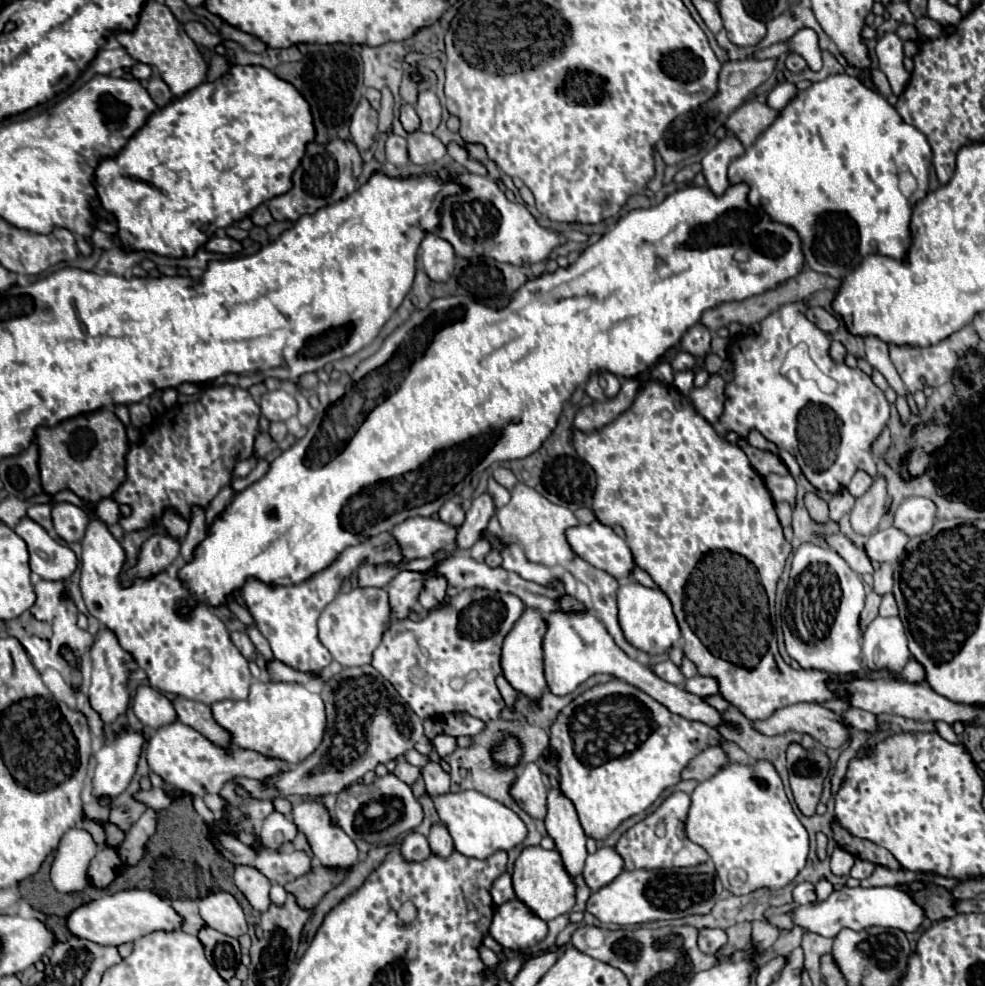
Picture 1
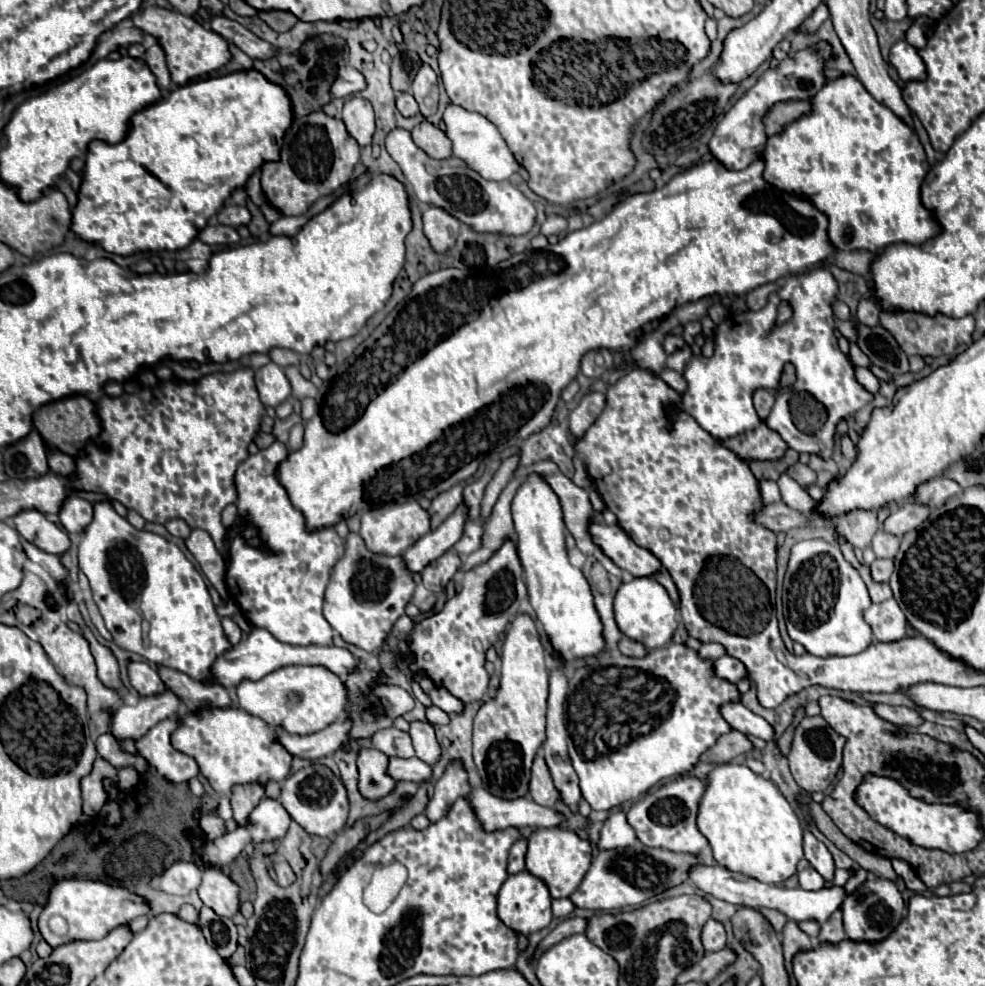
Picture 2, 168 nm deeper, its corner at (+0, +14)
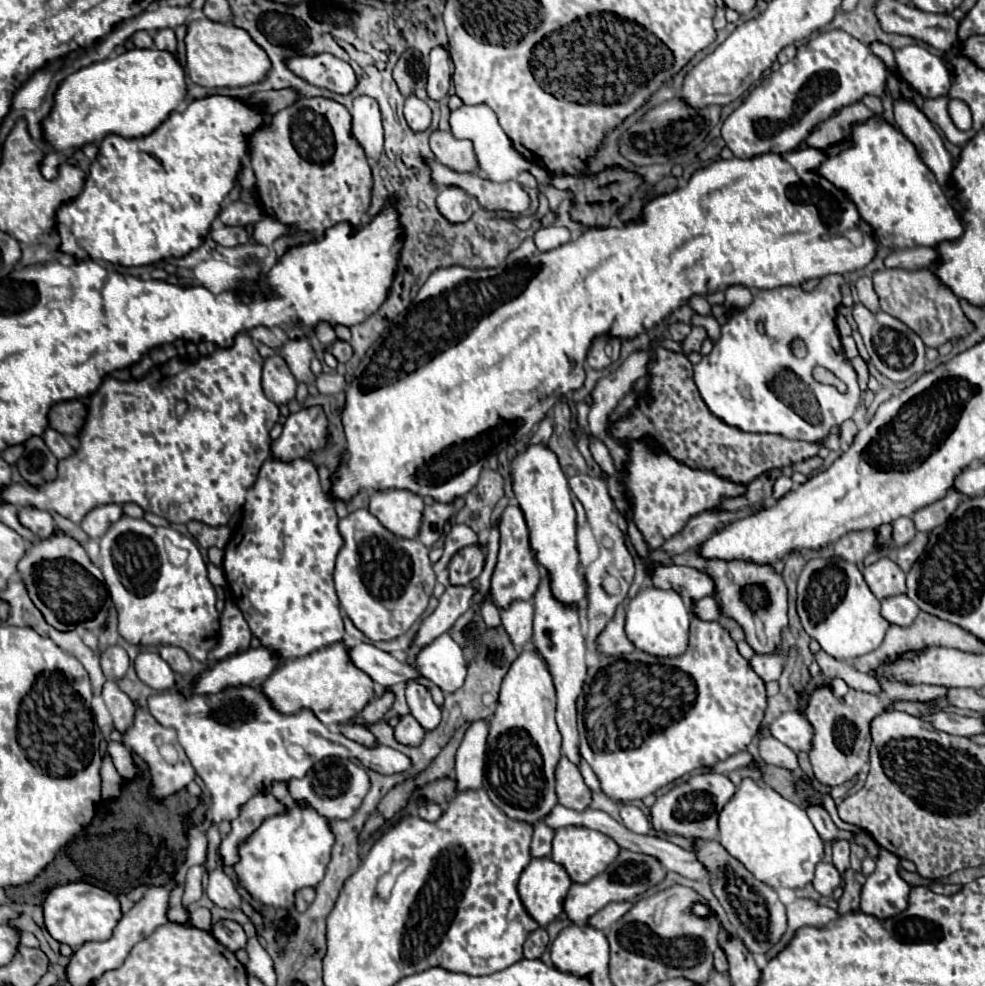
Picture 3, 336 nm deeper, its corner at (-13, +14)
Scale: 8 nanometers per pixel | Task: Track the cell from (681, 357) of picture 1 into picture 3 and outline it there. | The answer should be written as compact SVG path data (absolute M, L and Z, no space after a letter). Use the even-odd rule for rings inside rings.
M682 322L672 324L672 326L670 326L670 334L672 334L672 340L684 342L684 338L690 334L690 324L682 324Z

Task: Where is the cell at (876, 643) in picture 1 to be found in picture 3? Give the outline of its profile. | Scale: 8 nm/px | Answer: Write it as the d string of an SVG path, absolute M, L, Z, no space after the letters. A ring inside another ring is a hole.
M890 596L882 600L882 618L888 620L894 626L910 626L914 622L914 618L918 616L918 606L906 596Z

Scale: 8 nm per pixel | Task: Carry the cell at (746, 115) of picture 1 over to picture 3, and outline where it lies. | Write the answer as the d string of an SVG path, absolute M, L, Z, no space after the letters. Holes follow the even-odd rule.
M862 102L844 106L836 116L816 124L808 138L804 140L804 146L808 148L826 148L830 142L838 142L842 138L842 134L846 134L846 130L850 130L850 122L858 122L858 118L870 118L870 114L874 114L872 110L868 110Z

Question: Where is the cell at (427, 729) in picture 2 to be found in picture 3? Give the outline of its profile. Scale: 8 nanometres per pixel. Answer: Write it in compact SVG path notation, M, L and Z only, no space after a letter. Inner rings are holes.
M408 682L406 700L408 700L408 706L410 706L412 716L418 720L418 724L420 724L426 732L432 732L434 728L438 728L440 718L442 718L442 712L440 712L440 708L432 702L430 692L428 692L424 686L420 686L420 684L416 684L416 682Z

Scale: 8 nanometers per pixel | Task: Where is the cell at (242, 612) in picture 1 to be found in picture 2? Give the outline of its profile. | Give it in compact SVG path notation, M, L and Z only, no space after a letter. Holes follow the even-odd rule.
M193 530L191 536L185 540L189 552L195 556L195 560L201 566L203 574L209 578L209 582L215 586L221 598L227 596L225 590L225 560L217 552L211 536L205 530Z

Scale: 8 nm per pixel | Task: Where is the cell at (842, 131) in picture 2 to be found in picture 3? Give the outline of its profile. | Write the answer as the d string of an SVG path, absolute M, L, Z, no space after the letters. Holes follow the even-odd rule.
M882 114L856 122L850 134L830 144L826 160L814 170L840 188L858 208L864 222L874 228L874 238L886 248L936 246L944 240L958 240L964 226L932 170L922 162L916 146L890 124Z

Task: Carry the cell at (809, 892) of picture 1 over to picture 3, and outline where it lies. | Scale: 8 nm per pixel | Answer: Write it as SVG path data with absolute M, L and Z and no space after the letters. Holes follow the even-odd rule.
M820 862L816 866L816 876L814 876L812 884L814 884L816 892L820 892L820 896L832 896L834 888L838 888L840 882L842 882L842 876L834 868L834 864Z

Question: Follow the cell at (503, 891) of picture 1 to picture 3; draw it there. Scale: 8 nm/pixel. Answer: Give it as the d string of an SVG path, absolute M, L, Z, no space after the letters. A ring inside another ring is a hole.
M536 822L534 824L530 854L534 858L546 858L550 854L550 850L552 850L552 838L554 838L554 830L550 830L544 822Z

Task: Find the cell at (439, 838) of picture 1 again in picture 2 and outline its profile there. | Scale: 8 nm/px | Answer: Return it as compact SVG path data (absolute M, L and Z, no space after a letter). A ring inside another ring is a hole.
M453 760L449 762L449 766L445 768L443 776L435 782L435 792L433 798L429 800L429 806L425 808L425 814L431 822L437 822L439 818L443 818L451 804L459 798L469 794L471 784L469 784L469 772L463 768L461 762Z

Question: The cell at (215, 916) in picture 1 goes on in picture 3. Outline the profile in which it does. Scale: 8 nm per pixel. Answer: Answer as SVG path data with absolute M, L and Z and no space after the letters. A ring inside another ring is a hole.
M210 870L210 882L208 882L208 890L206 890L208 898L220 906L220 908L226 908L226 910L240 910L240 904L242 904L242 898L240 894L236 892L232 880L220 870Z

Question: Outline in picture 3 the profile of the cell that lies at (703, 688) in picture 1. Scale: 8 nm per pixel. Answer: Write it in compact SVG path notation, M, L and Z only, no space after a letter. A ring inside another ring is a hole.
M776 650L774 654L754 654L750 658L752 670L764 680L778 680L782 672L782 650Z

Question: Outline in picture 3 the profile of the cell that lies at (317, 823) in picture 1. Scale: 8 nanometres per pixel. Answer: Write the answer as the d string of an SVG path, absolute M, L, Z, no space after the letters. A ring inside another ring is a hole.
M326 758L308 770L304 778L292 778L288 782L288 790L300 808L314 808L328 820L348 820L362 806L362 800L370 790L370 780L366 770L356 766L352 760Z

